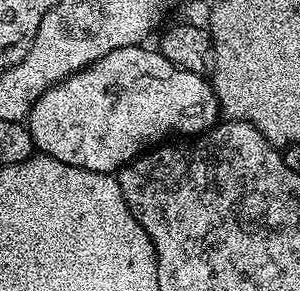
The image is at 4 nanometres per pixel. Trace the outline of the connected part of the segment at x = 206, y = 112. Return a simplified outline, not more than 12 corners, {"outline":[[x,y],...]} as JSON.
{"outline":[[139,45],[49,87],[35,148],[109,175],[219,122],[211,80]]}

